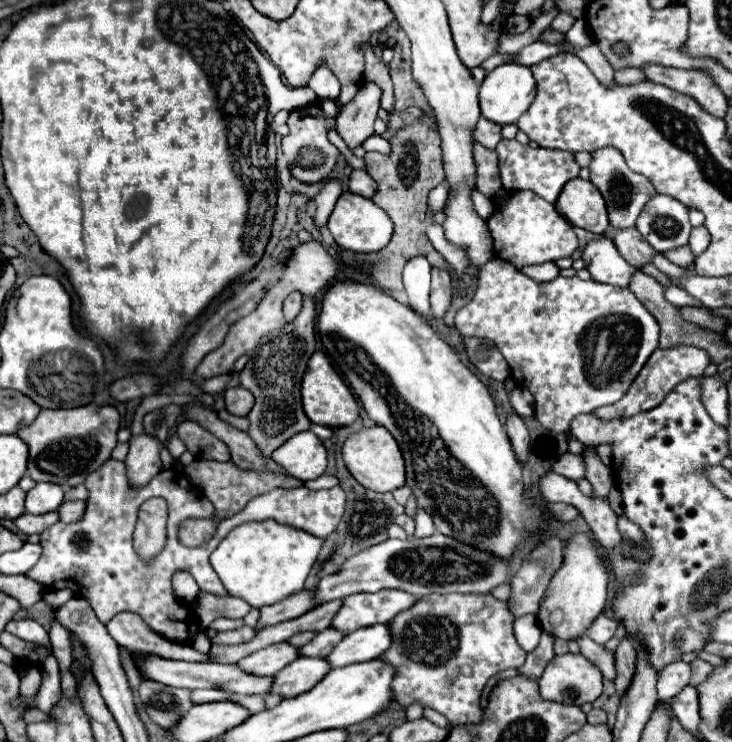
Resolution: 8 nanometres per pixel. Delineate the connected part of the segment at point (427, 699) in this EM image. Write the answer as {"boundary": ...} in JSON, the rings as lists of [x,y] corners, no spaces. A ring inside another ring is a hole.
{"boundary":[[[434,594],[420,598],[412,608],[396,614],[388,624],[392,644],[380,654],[380,660],[394,668],[392,696],[402,706],[418,702],[422,708],[434,708],[444,714],[452,724],[478,724],[482,720],[480,698],[486,682],[500,670],[520,668],[526,660],[526,652],[514,636],[514,614],[508,602],[482,594]]]}

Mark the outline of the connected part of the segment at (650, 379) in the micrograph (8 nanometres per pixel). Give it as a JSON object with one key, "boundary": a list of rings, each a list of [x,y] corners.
{"boundary":[[[678,346],[678,348],[672,348],[672,350],[656,350],[656,354],[652,354],[652,358],[648,358],[648,366],[644,366],[644,370],[640,370],[640,374],[636,376],[636,382],[632,382],[628,394],[624,394],[624,398],[620,398],[614,404],[600,406],[592,414],[600,420],[612,420],[612,418],[630,418],[634,414],[652,410],[652,408],[656,408],[658,404],[664,402],[666,394],[672,388],[676,388],[676,384],[680,384],[688,378],[704,376],[704,370],[706,370],[708,364],[710,364],[708,354],[704,354],[704,350],[694,348],[694,346]]]}

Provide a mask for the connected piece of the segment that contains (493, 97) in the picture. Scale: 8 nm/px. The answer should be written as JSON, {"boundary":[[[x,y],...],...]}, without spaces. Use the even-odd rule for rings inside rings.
{"boundary":[[[502,64],[486,74],[480,86],[480,110],[482,116],[496,124],[516,124],[518,118],[528,110],[536,96],[536,80],[528,66],[520,64]]]}

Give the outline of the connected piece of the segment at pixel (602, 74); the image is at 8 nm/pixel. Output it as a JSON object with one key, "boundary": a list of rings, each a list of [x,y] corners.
{"boundary":[[[590,44],[590,46],[584,46],[584,48],[576,48],[576,50],[570,48],[570,46],[564,46],[564,50],[576,54],[580,60],[584,60],[600,82],[604,82],[604,84],[614,82],[614,70],[612,70],[610,62],[604,58],[604,54],[600,52],[598,44]]]}

